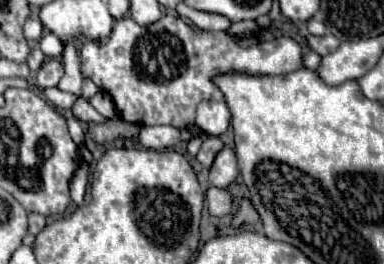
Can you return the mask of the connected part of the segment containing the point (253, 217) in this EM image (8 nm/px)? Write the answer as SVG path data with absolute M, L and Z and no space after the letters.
M242 200L242 202L240 202L240 212L234 216L232 224L234 224L234 226L240 226L240 224L260 224L260 218L258 218L254 206L252 206L250 202Z

